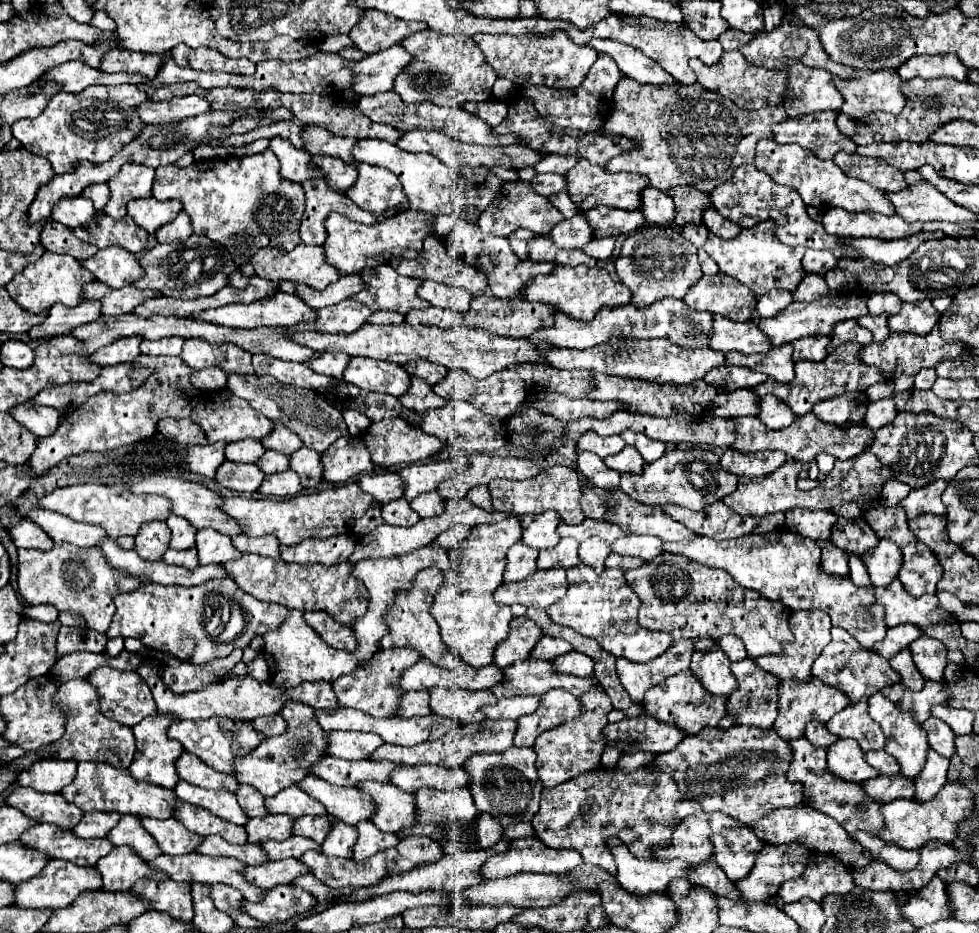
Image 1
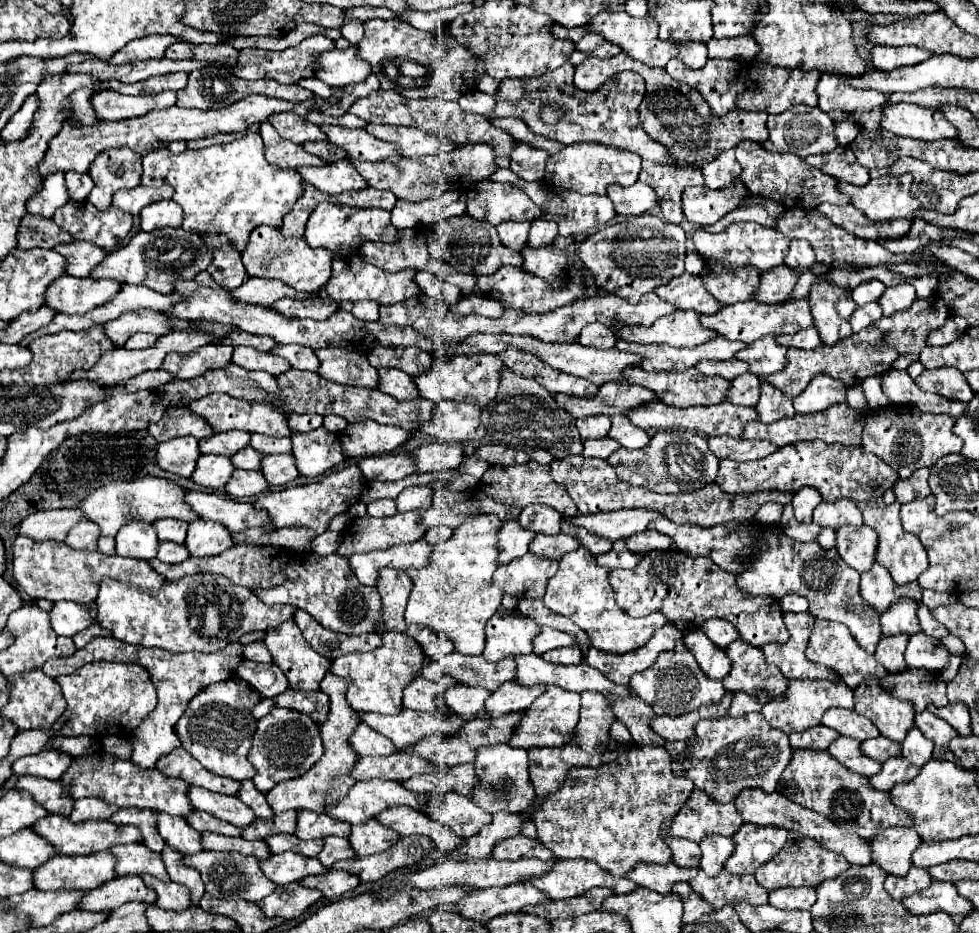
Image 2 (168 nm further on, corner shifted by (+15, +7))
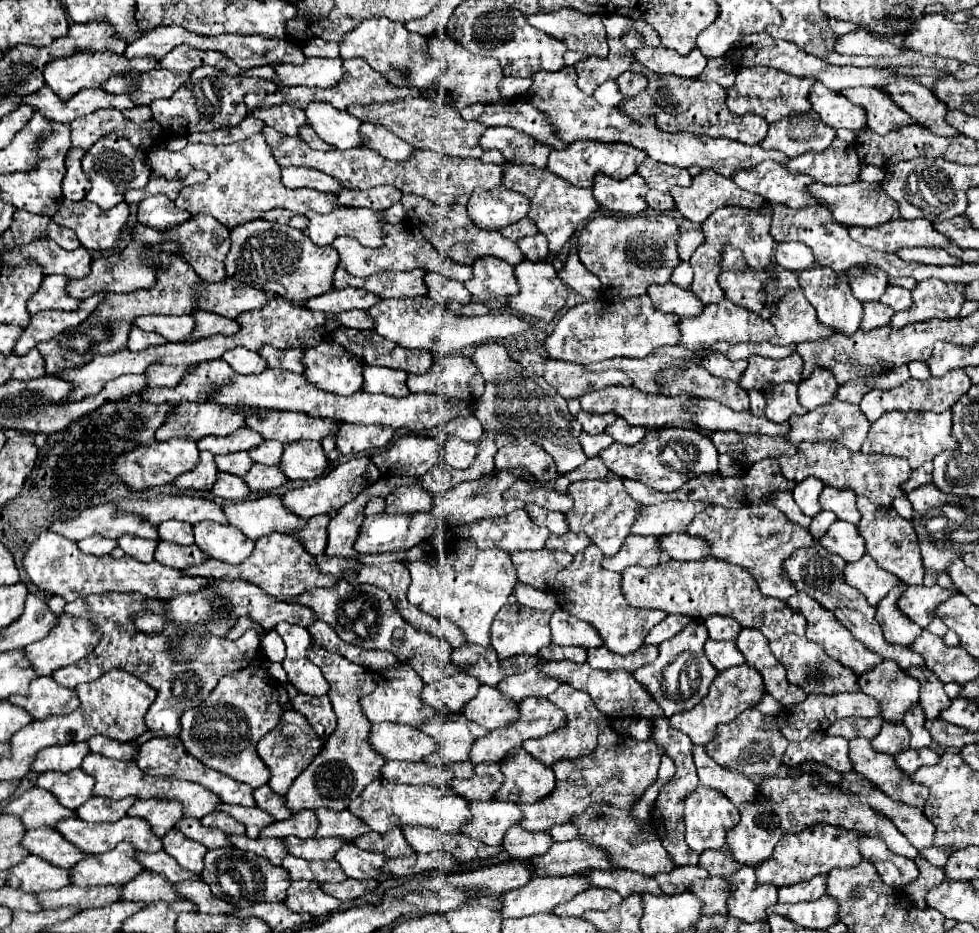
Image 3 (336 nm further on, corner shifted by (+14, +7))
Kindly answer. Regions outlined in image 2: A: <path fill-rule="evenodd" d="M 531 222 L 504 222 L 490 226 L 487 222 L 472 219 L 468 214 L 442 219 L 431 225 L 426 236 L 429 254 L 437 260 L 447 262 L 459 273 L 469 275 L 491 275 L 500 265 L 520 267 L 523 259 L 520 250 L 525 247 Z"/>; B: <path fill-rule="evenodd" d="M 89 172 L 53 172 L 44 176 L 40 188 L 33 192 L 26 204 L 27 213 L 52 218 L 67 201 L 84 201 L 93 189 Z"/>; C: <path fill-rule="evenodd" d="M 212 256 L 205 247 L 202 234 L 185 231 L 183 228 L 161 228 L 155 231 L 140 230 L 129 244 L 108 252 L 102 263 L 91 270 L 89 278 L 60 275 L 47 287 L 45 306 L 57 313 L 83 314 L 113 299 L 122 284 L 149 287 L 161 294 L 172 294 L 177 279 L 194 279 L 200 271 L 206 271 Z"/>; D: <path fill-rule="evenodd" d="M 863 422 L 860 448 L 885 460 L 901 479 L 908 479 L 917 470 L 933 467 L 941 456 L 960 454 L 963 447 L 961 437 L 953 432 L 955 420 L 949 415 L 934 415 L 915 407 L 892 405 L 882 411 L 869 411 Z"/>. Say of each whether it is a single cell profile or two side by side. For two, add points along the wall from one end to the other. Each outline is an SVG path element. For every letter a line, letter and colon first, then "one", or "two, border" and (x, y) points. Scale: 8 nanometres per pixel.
A: two, border (496, 226), (495, 229), (499, 240), (506, 247), (519, 251)
B: two, border (64, 173), (64, 186), (70, 200)
C: two, border (89, 278), (108, 278), (121, 284)
D: one

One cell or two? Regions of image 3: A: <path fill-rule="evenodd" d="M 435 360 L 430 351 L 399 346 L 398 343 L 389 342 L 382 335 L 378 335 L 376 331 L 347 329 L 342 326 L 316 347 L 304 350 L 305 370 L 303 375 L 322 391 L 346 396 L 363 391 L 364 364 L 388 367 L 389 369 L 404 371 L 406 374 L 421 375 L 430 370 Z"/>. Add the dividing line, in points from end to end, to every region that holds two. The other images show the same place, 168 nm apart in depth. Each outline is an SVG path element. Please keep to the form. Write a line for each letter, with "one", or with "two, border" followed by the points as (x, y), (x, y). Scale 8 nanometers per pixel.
A: two, border (329, 337), (346, 349), (351, 350), (365, 363)

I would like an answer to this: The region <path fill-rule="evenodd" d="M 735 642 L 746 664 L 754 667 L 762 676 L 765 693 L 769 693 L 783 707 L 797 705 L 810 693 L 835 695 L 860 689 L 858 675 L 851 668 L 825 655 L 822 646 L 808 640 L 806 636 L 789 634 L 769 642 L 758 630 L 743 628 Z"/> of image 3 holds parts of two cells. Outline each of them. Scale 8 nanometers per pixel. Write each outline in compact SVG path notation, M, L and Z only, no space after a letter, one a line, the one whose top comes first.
M743 628L735 642L746 664L754 667L762 676L765 693L769 693L783 707L797 705L806 699L806 692L789 682L786 668L775 659L769 641L762 633L755 629Z
M796 634L784 635L781 639L769 642L770 649L779 663L786 668L787 679L792 685L798 685L806 694L817 693L835 695L844 692L855 692L858 686L858 675L824 654L822 646L808 640L806 636Z

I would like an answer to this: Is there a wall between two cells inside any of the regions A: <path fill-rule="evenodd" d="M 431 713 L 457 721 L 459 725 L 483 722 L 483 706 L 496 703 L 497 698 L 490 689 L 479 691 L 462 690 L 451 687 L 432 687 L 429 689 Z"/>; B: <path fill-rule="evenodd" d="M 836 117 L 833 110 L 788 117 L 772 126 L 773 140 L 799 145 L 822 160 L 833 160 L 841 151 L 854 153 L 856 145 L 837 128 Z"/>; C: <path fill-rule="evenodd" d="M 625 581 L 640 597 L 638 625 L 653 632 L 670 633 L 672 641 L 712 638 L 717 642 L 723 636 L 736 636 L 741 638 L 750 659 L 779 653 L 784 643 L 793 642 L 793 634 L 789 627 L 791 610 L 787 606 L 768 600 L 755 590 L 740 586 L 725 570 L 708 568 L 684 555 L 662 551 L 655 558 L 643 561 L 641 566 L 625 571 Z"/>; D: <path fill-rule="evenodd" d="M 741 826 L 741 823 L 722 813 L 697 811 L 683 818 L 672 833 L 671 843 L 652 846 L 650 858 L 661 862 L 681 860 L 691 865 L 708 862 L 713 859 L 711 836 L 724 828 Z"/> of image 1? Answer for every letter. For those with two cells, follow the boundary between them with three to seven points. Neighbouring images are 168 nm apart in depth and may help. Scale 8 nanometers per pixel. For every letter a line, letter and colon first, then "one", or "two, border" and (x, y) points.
A: one
B: one
C: one
D: one

